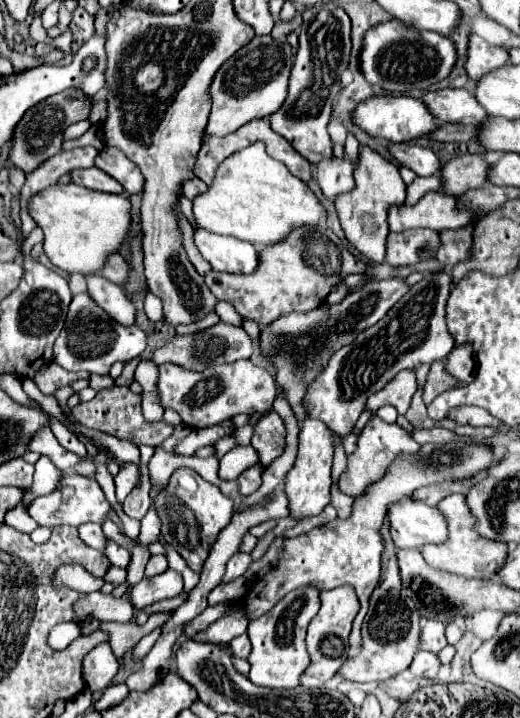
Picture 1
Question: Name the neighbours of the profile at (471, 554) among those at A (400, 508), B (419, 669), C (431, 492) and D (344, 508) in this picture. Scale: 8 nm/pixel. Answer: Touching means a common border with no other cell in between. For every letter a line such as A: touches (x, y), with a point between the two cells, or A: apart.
A: touches (446, 527)
B: apart
C: touches (448, 495)
D: apart

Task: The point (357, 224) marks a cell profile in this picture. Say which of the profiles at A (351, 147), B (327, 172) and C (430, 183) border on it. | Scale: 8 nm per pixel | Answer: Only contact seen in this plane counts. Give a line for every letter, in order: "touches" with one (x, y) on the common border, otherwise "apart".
A: touches (357, 156)
B: touches (351, 189)
C: touches (405, 193)

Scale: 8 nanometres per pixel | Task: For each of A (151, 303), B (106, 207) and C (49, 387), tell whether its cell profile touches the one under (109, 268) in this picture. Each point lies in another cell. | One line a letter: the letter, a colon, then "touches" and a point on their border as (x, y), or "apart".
A: apart
B: touches (106, 258)
C: apart

